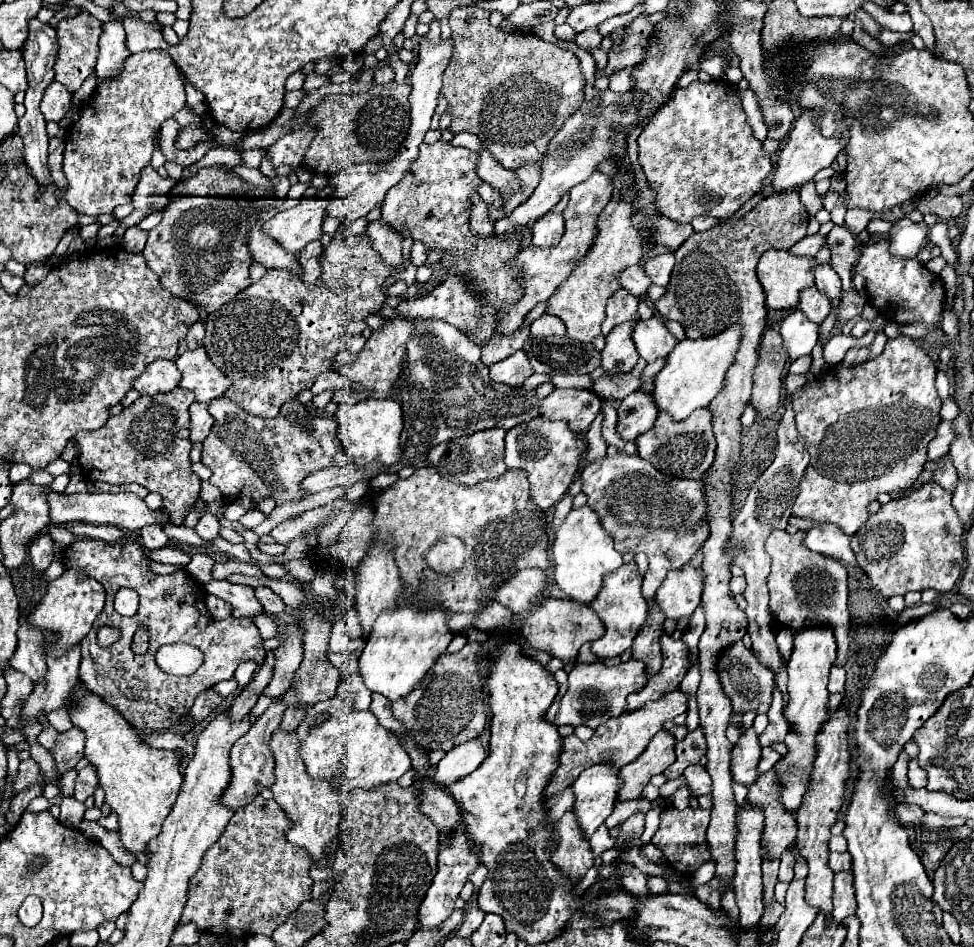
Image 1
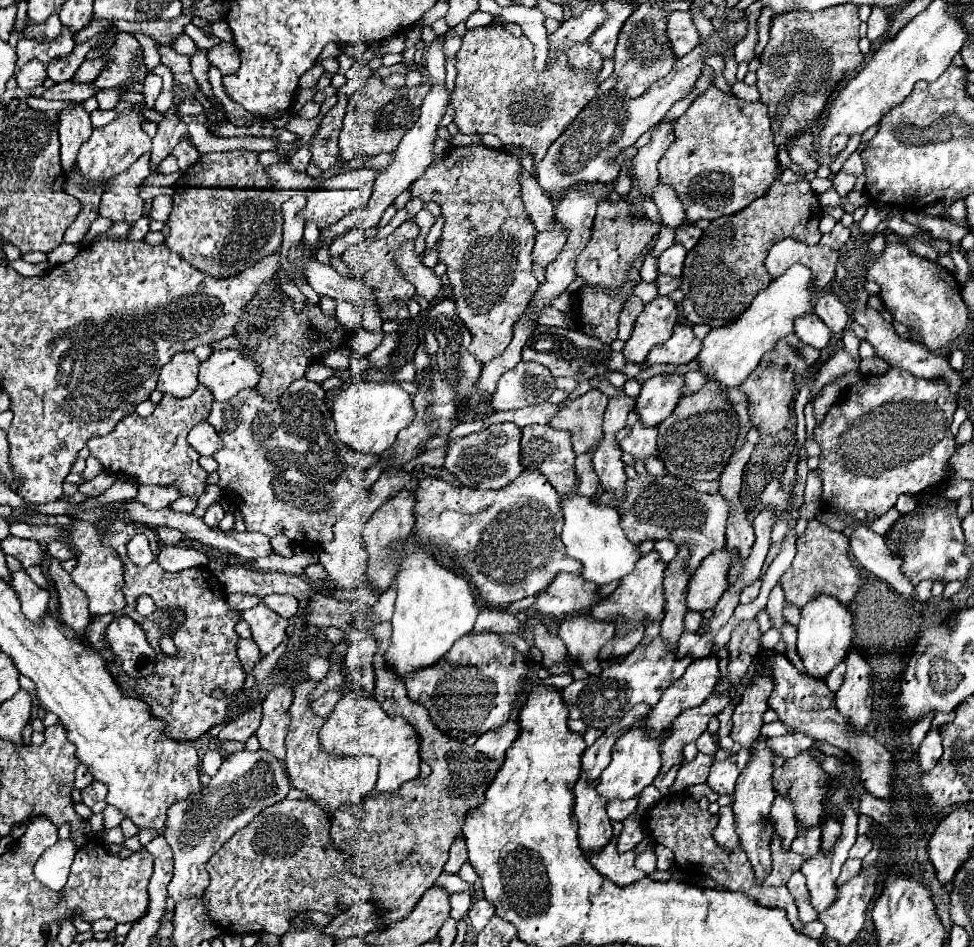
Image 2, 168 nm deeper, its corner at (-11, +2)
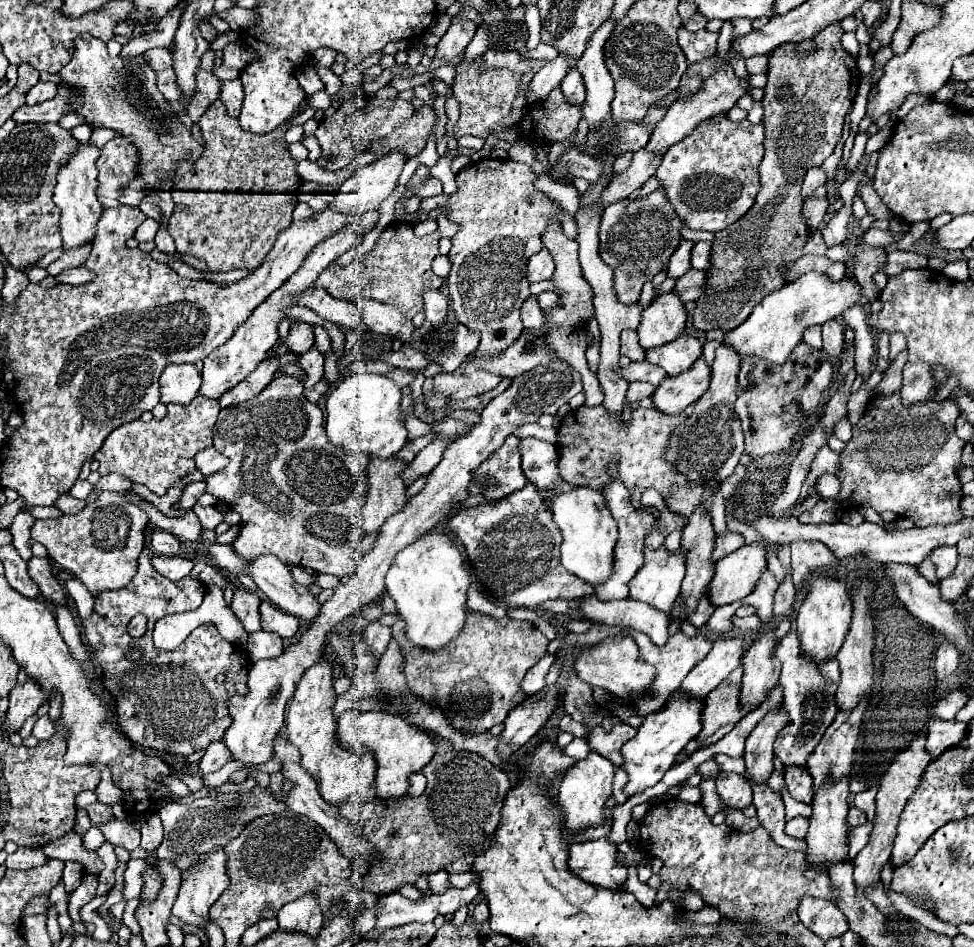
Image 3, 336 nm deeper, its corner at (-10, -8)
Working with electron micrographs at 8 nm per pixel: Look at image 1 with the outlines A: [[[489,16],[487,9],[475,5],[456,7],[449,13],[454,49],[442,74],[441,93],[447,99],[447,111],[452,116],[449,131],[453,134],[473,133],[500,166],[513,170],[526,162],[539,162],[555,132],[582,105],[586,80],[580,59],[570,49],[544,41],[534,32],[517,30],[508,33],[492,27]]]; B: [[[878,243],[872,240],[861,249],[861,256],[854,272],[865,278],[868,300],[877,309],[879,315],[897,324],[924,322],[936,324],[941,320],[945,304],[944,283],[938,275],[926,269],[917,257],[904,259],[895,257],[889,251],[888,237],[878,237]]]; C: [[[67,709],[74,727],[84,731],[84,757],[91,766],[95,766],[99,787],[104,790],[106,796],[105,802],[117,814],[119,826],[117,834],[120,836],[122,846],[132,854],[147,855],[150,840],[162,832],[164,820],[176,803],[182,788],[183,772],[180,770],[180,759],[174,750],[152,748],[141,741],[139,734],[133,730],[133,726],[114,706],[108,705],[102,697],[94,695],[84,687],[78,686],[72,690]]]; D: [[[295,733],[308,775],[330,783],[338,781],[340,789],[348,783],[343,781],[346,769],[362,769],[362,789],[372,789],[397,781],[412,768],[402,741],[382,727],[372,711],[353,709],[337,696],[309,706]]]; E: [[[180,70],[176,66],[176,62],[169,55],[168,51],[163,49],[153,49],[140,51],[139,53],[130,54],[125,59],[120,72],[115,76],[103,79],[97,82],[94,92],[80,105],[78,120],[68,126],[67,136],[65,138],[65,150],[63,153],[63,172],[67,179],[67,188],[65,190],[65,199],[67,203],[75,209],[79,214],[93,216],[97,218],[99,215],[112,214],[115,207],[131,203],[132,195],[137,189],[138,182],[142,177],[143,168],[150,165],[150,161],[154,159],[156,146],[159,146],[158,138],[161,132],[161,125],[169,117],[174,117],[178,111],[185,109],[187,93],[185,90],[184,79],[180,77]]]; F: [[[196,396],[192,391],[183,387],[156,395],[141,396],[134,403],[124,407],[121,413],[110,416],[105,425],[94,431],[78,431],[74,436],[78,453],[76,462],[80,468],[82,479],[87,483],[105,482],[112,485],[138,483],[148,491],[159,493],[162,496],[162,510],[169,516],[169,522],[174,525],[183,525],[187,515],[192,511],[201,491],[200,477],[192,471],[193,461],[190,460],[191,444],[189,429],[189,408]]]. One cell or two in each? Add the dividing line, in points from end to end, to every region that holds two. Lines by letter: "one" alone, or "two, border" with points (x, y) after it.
A: one
B: one
C: one
D: one
E: one
F: one

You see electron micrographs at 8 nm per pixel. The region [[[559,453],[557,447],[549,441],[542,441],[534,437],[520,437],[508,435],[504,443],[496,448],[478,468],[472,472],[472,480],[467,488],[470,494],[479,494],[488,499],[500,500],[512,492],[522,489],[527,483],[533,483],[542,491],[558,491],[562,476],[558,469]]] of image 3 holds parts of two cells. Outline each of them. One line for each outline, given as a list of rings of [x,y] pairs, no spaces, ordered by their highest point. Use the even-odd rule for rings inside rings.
[[[508,435],[478,468],[472,472],[467,488],[470,494],[479,494],[488,499],[500,500],[529,483],[521,469],[520,437]]]
[[[526,437],[520,440],[519,450],[527,481],[542,491],[558,491],[563,480],[558,469],[557,447],[549,441]]]

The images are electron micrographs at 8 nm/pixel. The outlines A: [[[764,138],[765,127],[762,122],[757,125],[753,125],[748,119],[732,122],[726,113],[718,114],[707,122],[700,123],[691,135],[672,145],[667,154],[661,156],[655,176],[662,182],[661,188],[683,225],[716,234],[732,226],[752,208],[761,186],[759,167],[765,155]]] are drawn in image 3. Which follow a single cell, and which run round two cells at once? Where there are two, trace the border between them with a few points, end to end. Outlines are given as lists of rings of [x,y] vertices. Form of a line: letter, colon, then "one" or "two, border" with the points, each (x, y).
A: one

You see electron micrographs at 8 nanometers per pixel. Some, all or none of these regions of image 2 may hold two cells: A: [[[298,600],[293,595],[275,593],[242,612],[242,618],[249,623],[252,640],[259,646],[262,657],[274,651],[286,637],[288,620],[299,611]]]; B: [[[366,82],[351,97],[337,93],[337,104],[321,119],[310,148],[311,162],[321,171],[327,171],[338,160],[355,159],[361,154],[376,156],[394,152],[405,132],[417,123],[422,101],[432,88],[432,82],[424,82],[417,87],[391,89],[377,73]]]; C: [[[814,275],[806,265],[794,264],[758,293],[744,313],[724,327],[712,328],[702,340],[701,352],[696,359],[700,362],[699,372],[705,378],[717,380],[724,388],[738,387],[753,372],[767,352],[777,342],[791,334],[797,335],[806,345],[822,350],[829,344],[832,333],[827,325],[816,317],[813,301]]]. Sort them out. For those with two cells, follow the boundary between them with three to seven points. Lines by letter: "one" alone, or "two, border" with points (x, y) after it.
A: two, border (262, 603), (275, 612), (287, 620)
B: two, border (350, 97), (345, 107), (337, 139), (340, 159)
C: two, border (814, 314), (798, 317), (793, 322), (794, 333)

